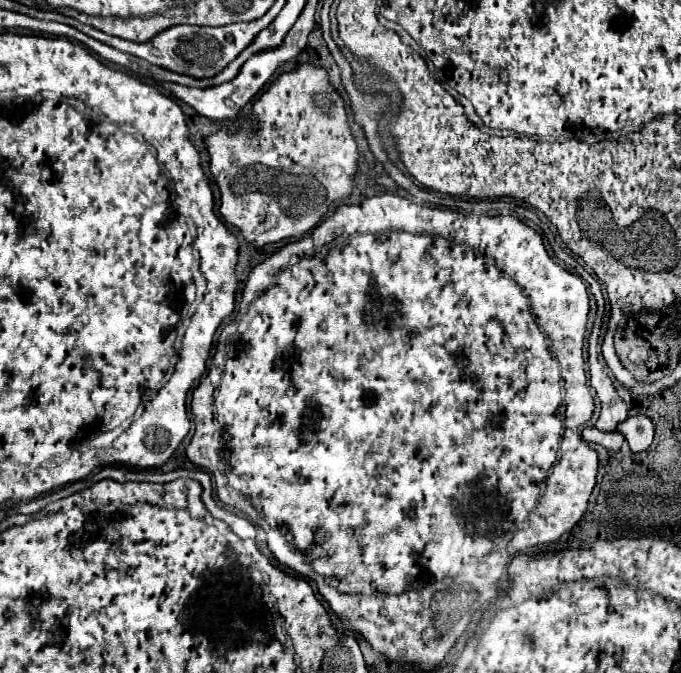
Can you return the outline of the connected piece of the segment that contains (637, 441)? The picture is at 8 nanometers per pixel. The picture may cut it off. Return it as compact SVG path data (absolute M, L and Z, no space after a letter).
M631 416L625 420L625 424L619 424L617 430L625 436L631 452L643 452L651 446L653 442L653 422L647 416Z

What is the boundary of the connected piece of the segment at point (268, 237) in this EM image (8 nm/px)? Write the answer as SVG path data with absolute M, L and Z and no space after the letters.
M301 64L295 72L289 72L289 74L283 74L279 76L273 86L253 104L253 116L259 120L257 126L247 126L247 128L239 128L237 132L229 132L229 130L219 130L217 134L205 138L205 144L207 144L207 152L211 156L211 162L209 162L209 170L211 170L211 176L215 178L219 190L221 190L221 216L237 226L241 230L241 234L245 236L247 242L255 244L257 248L263 248L265 244L273 244L273 242L281 242L281 240L289 240L289 238L301 238L303 234L307 234L309 230L313 230L319 220L323 218L323 214L329 210L329 206L335 202L335 200L341 200L341 198L347 198L351 192L353 192L353 174L357 172L357 144L353 140L353 134L347 126L347 116L345 116L345 102L343 98L329 86L327 82L327 74L323 74L323 68L319 66L313 66L313 64Z

